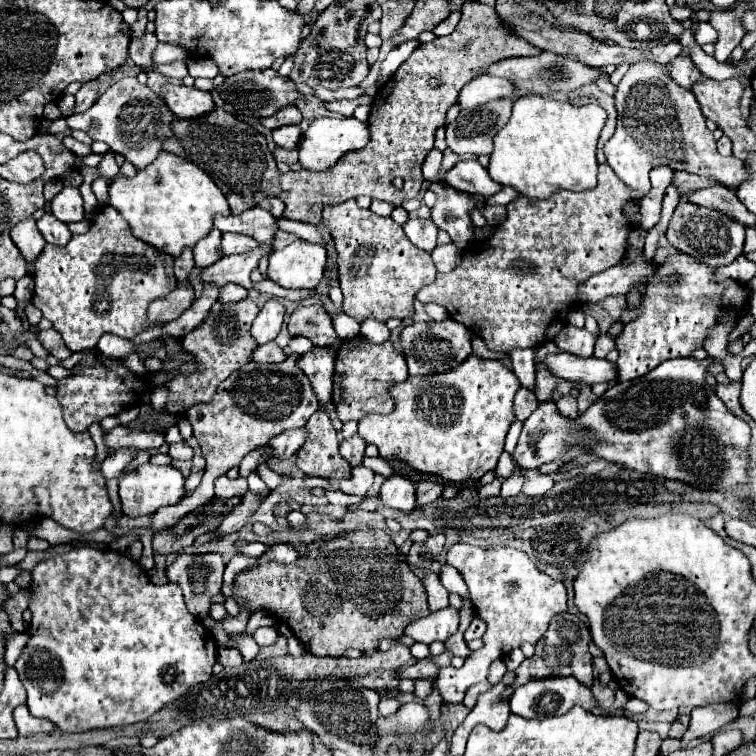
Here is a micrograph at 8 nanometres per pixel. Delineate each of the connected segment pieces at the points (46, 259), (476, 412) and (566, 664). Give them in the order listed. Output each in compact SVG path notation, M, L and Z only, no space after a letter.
M104 206L96 214L96 220L86 234L73 235L64 248L46 244L42 254L36 258L36 270L32 274L36 284L32 304L42 312L44 318L52 322L54 330L60 332L64 344L74 352L96 348L100 336L106 332L116 334L120 338L134 338L142 330L150 328L144 322L148 304L160 296L166 296L178 286L172 272L172 264L172 256L134 238L128 222L112 206Z
M470 356L464 364L460 364L460 368L448 372L448 374L440 374L440 376L410 376L406 382L400 382L400 384L394 384L392 386L392 398L396 400L396 410L392 414L368 414L364 416L360 422L358 422L358 430L360 430L360 436L364 438L366 444L374 444L378 450L380 450L380 458L384 460L402 460L402 462L408 462L414 470L422 472L422 474L434 474L446 482L452 482L452 484L464 484L464 482L476 482L480 480L486 472L494 470L496 468L496 462L500 458L500 454L504 452L504 438L508 434L508 428L510 424L514 422L514 412L512 412L512 400L514 400L514 394L518 392L520 388L520 382L518 378L500 362L496 360L482 360L482 358L476 358L476 356Z
M568 614L566 616L558 616L556 620L552 620L552 624L548 626L546 634L538 640L536 644L536 654L528 660L524 660L518 670L516 670L516 680L514 684L506 686L506 690L502 692L500 698L510 698L512 692L530 682L530 680L540 680L540 678L554 678L554 676L574 676L578 682L582 682L584 686L592 686L594 676L592 676L592 656L588 652L588 644L590 644L590 630L586 628L586 624L582 624L578 620L578 616Z

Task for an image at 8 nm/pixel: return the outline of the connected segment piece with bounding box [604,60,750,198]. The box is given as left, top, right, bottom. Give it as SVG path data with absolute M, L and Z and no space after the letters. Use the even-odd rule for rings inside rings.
M636 62L630 66L630 70L620 80L616 94L614 94L616 110L618 110L618 124L612 138L604 144L606 162L612 166L612 170L628 184L634 192L638 192L638 198L644 198L650 190L648 174L656 166L670 166L677 171L686 171L690 174L698 174L702 178L712 178L718 184L726 188L738 188L742 182L750 178L748 168L738 158L724 158L716 150L716 140L712 132L706 128L706 118L700 112L698 100L694 94L682 86L678 86L670 76L664 74L664 66L656 62Z

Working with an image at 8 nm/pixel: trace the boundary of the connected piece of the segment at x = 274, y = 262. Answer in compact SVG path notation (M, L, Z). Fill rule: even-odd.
M306 240L292 242L280 252L270 254L268 278L282 288L312 290L324 276L326 248Z

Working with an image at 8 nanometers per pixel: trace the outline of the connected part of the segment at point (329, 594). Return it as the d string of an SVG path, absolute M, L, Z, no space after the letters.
M362 528L356 532L348 532L344 536L322 538L318 542L308 544L308 554L300 556L294 564L276 564L268 562L264 566L256 566L244 570L234 580L234 594L246 598L250 602L248 608L240 608L236 618L228 616L224 620L224 628L228 632L244 632L248 624L248 616L254 610L266 608L272 610L278 622L288 624L292 634L302 642L304 650L314 656L348 656L348 650L358 652L374 652L380 646L380 640L396 640L404 634L404 628L430 614L426 602L426 588L416 578L416 574L408 568L402 556L380 556L380 538L370 538L370 530Z

